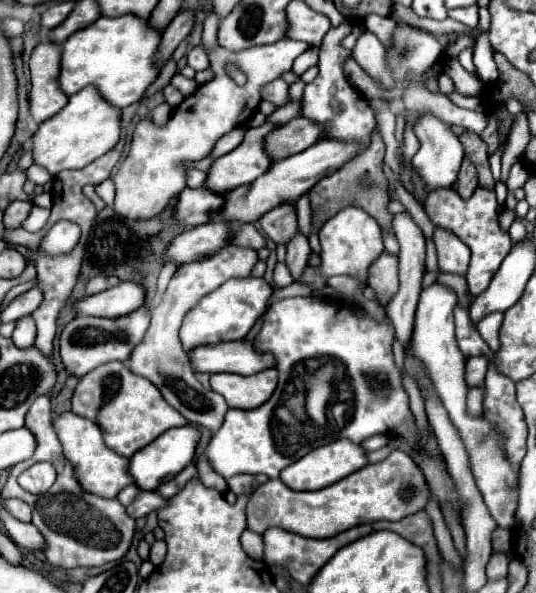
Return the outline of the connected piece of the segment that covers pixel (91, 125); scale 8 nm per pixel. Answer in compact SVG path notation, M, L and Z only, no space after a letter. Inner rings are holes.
M86 87L70 97L68 105L54 117L46 119L30 139L28 151L34 163L44 167L52 177L66 169L82 169L106 151L110 151L120 137L120 111L110 107L94 87Z

